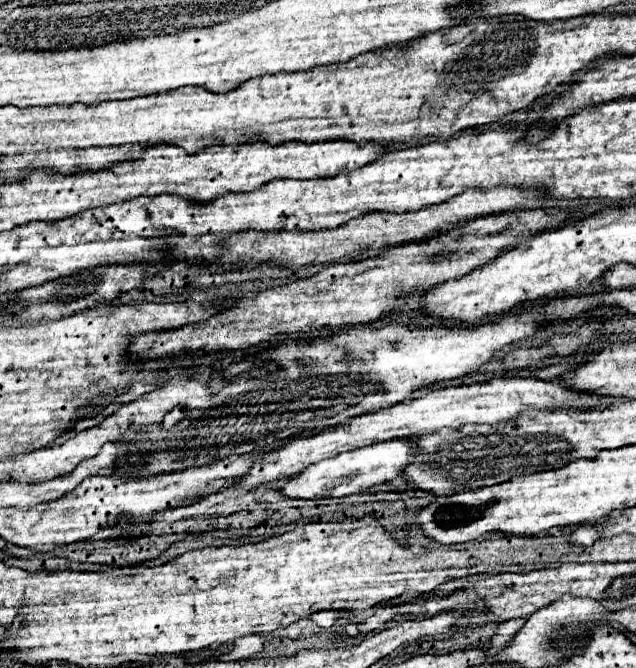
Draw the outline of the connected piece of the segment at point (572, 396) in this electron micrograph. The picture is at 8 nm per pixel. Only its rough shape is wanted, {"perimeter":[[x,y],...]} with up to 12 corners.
{"perimeter":[[489,379],[353,417],[273,451],[245,487],[387,439],[521,409],[607,409],[613,397],[555,381]]}

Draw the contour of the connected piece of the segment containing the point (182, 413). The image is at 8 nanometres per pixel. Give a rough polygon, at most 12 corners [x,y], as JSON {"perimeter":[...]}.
{"perimeter":[[175,407],[165,415],[161,427],[169,431],[189,415],[187,409]]}

